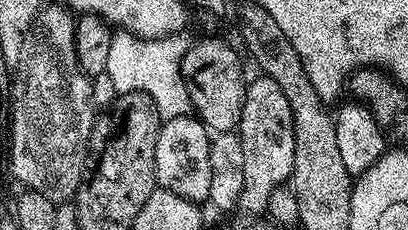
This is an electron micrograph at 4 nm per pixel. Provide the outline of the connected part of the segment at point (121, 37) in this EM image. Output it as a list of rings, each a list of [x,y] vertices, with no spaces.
[[[128,33],[114,34],[111,49],[107,49],[104,72],[110,75],[115,91],[141,91],[137,93],[152,103],[162,120],[190,114],[193,106],[181,77],[181,58],[187,43],[181,39],[180,34],[165,35],[162,39],[142,39]]]

